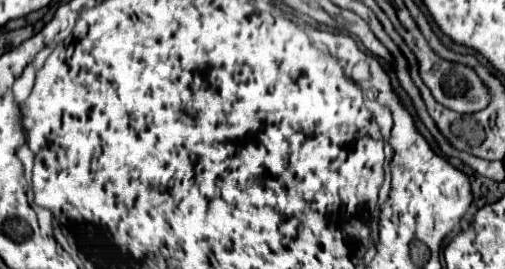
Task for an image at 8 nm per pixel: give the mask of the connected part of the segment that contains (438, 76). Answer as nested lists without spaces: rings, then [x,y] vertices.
[[[398,23],[394,27],[406,41],[406,45],[412,49],[412,53],[416,55],[418,59],[418,71],[420,71],[420,77],[422,81],[426,83],[426,87],[430,89],[432,97],[444,105],[446,109],[452,109],[452,111],[458,111],[458,113],[472,113],[472,111],[480,111],[484,109],[484,105],[488,105],[488,93],[486,93],[486,87],[482,85],[482,81],[476,77],[476,73],[460,63],[450,63],[450,61],[444,61],[440,57],[436,57],[428,43],[424,41],[422,35],[416,35],[412,37],[412,33],[406,33],[404,27]]]

